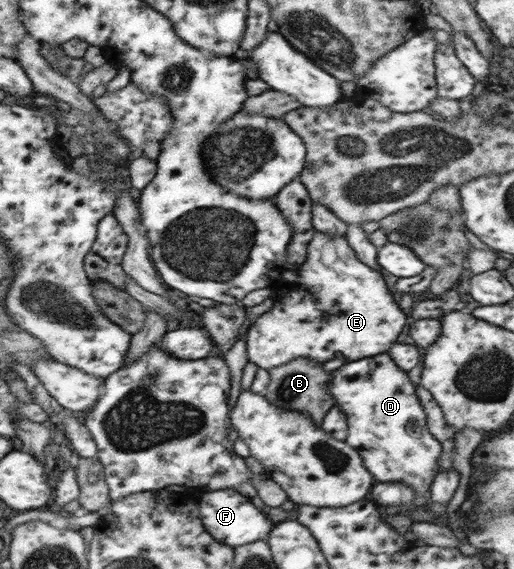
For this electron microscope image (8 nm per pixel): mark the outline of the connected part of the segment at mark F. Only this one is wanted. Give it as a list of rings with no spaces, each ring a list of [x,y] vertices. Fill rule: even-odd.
[[[232,487],[224,488],[228,488],[228,490],[216,490],[215,488],[212,492],[205,490],[197,496],[200,521],[206,532],[211,534],[214,540],[219,540],[233,547],[250,544],[257,540],[265,541],[276,525],[270,522],[262,509],[258,510],[252,504],[250,498],[246,500],[244,495],[241,495]]]

